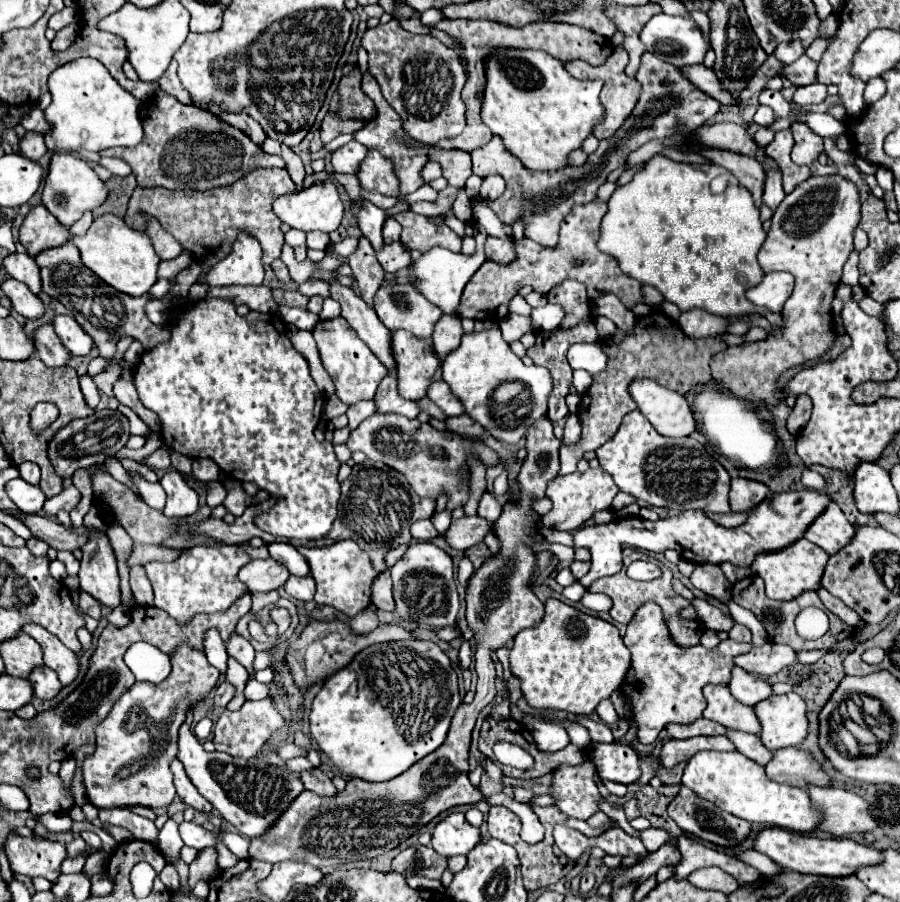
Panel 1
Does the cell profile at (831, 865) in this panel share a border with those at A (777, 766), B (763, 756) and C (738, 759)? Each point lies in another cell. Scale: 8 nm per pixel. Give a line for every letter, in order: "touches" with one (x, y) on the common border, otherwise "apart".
A: apart
B: apart
C: touches (786, 829)

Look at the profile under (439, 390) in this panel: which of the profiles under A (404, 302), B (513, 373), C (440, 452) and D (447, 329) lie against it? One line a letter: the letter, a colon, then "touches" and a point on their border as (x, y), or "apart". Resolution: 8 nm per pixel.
A: apart
B: touches (454, 394)
C: apart
D: apart

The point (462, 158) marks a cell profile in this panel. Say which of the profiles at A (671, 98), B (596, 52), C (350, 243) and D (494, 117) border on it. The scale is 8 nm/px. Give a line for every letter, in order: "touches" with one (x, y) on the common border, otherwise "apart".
A: touches (470, 163)
B: touches (451, 149)
C: apart
D: apart

